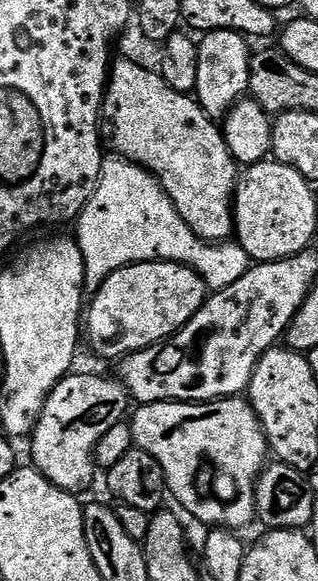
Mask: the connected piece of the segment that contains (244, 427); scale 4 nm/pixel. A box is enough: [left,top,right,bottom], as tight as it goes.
[131,397,270,528]

